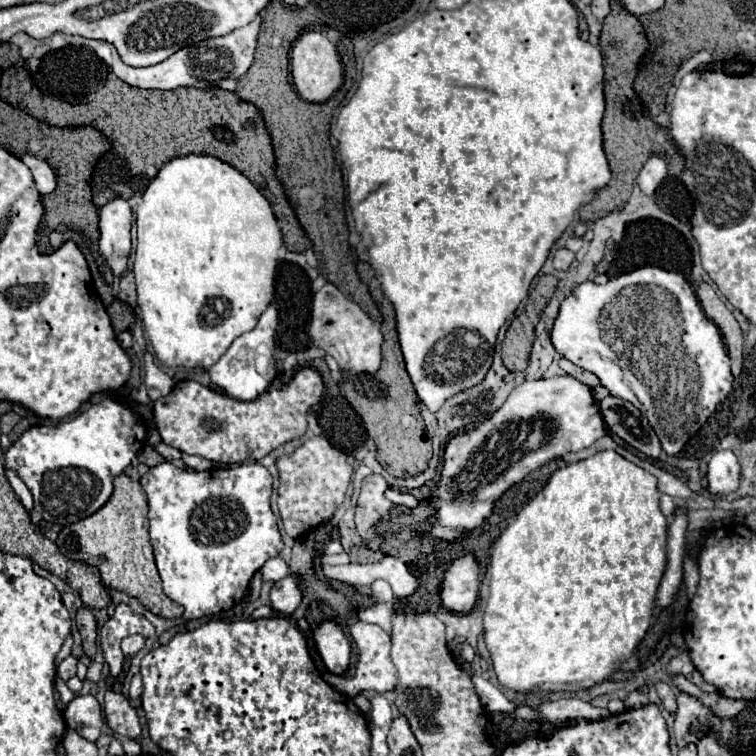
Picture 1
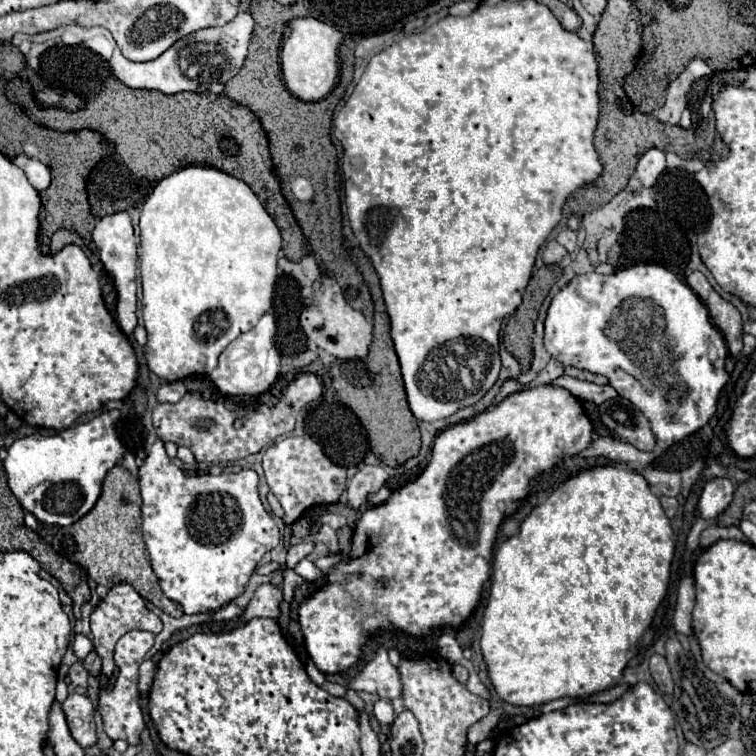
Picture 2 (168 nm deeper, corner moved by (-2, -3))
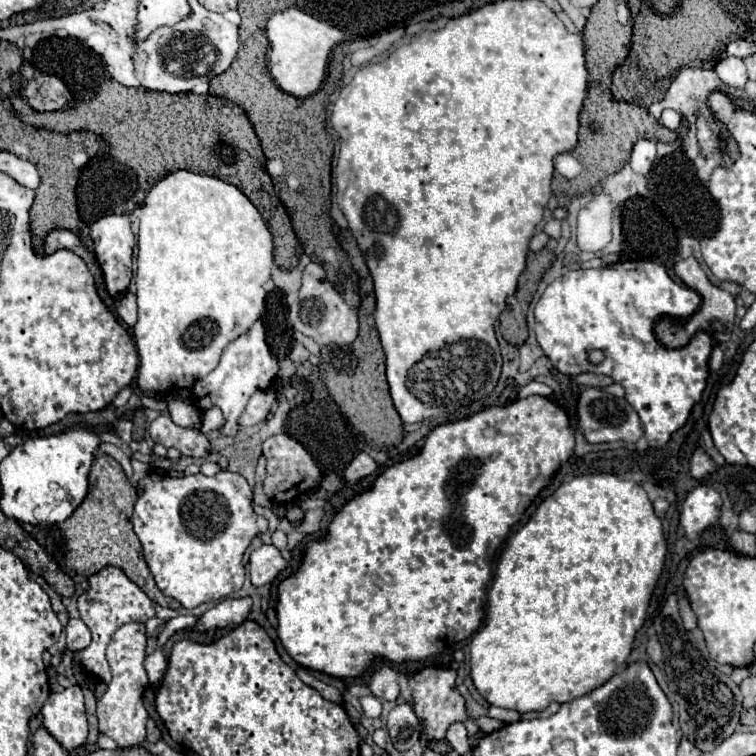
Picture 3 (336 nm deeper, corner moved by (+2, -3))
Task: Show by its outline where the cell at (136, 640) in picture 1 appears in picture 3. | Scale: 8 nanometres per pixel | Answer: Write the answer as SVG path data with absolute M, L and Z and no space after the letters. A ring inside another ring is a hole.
M127 623L115 631L107 647L107 661L111 665L113 679L97 703L99 733L117 741L119 747L135 747L145 741L145 723L147 711L143 707L143 691L147 685L147 673L143 669L147 647L147 633L143 623Z

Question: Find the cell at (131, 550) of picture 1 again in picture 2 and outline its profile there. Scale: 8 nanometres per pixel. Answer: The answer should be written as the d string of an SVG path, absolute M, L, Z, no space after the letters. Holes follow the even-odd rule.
M115 465L113 469L109 469L109 473L105 475L105 481L103 481L101 497L97 499L95 507L85 517L81 517L77 523L59 529L57 535L53 537L53 549L65 559L69 557L71 563L81 565L97 585L113 587L113 585L125 581L125 583L133 585L135 591L143 599L151 601L155 607L163 609L165 613L169 613L173 617L183 615L181 605L163 595L163 591L157 583L157 577L151 571L149 553L147 553L143 533L141 533L139 483L137 483L137 479L133 479L133 475L125 467Z

